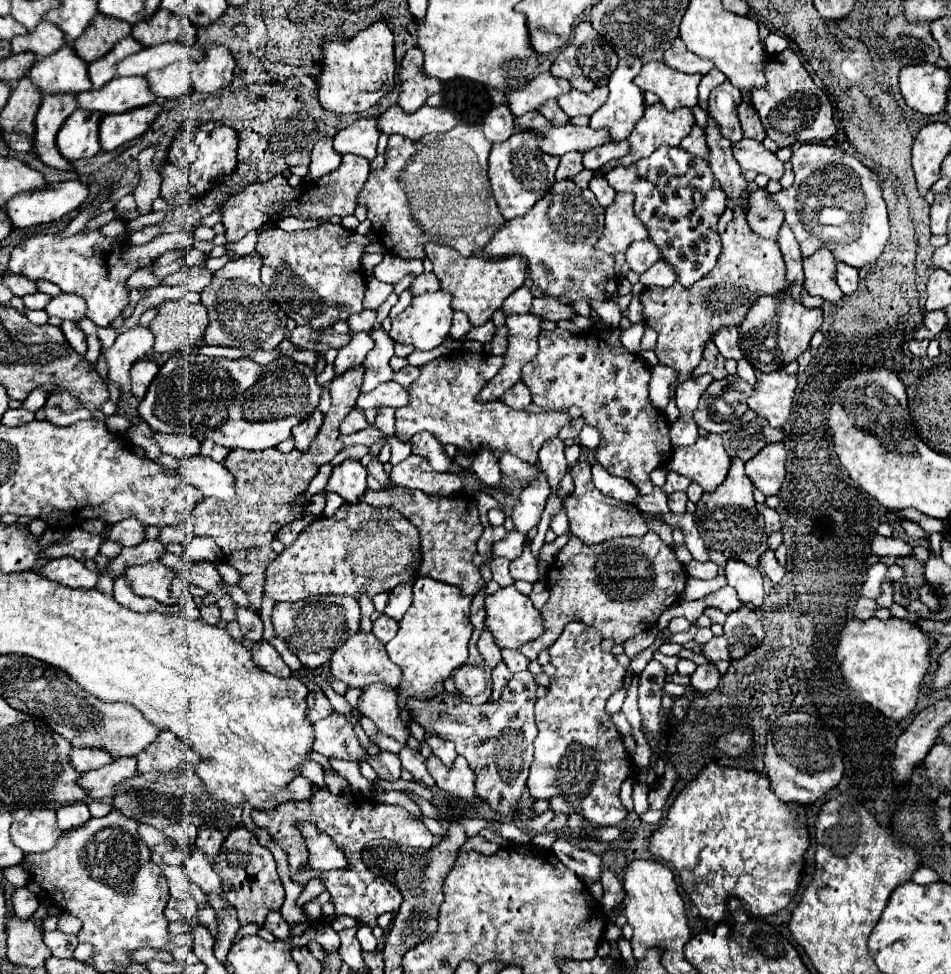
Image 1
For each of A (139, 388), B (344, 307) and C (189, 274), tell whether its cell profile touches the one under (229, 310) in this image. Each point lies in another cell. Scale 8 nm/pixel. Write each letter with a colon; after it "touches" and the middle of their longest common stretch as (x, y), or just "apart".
A: apart
B: touches (267, 287)
C: touches (207, 284)

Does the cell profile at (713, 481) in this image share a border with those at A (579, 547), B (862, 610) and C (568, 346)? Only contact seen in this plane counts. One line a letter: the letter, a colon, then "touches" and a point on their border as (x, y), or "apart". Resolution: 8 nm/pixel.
A: apart
B: apart
C: touches (670, 457)

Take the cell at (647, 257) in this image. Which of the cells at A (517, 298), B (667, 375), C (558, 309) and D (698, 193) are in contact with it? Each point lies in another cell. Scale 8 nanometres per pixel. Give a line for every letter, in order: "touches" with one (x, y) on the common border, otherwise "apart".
A: apart
B: apart
C: apart
D: touches (656, 246)

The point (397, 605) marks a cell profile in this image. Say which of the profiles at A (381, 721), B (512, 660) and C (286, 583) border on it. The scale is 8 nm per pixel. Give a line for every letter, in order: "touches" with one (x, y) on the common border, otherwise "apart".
A: apart
B: apart
C: touches (400, 585)

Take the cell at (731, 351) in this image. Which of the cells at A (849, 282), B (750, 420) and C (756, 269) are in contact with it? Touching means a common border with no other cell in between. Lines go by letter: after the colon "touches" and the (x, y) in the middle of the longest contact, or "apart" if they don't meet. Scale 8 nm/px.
A: apart
B: apart
C: touches (721, 327)

